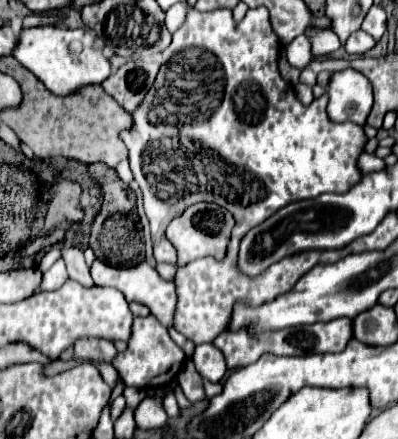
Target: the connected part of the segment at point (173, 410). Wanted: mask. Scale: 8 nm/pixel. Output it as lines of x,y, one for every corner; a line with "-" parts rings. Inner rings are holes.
172,392
165,396
163,405
168,417
178,418
180,416
180,407

